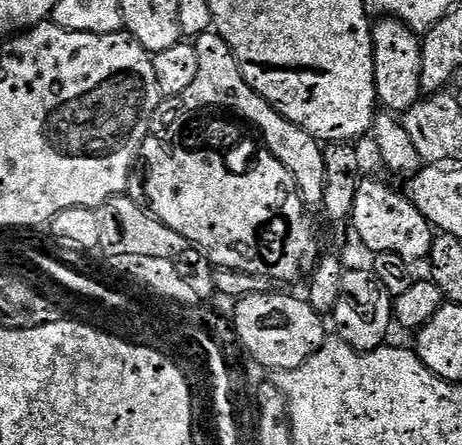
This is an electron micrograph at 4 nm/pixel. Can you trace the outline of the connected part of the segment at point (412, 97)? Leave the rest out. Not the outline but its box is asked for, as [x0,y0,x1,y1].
[373,16,423,114]

